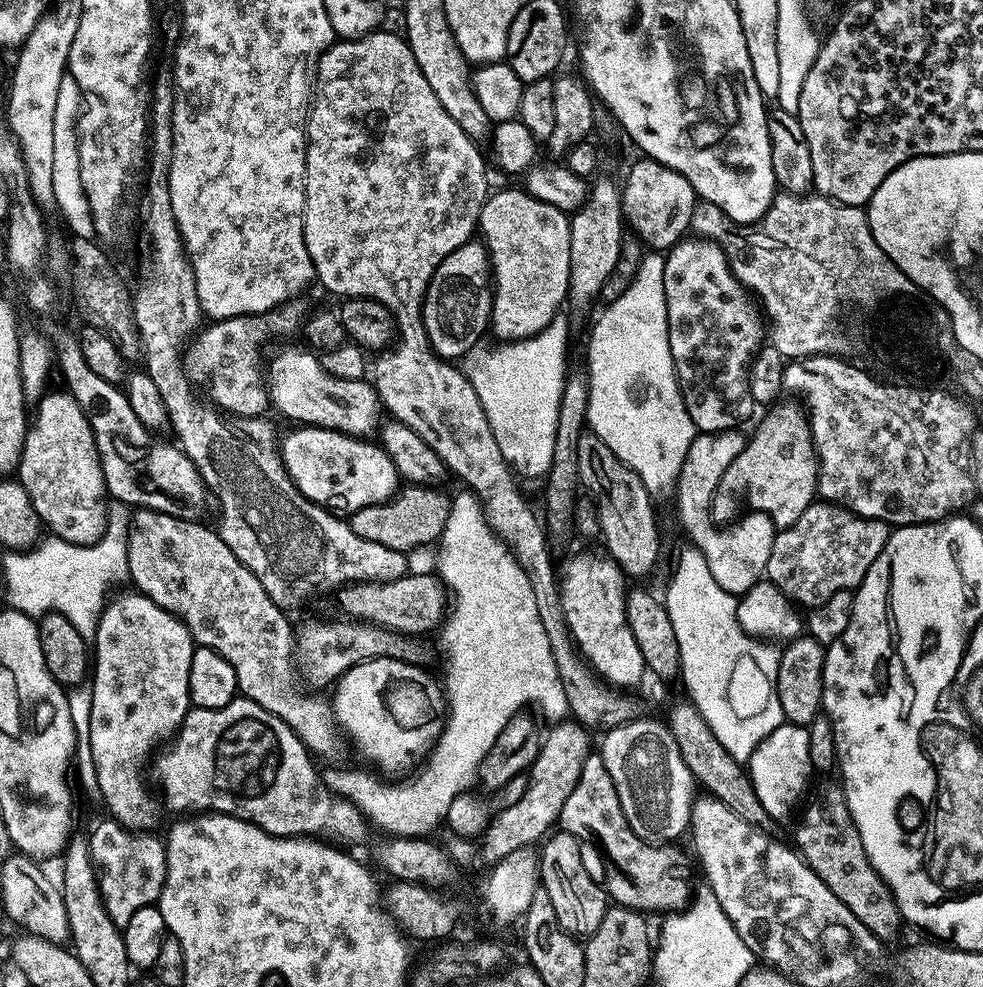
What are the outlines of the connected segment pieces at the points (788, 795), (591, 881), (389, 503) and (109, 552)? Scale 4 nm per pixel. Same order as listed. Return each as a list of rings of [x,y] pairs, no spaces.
[[[787,722],[779,724],[756,747],[751,759],[746,762],[746,771],[748,777],[752,779],[754,794],[758,794],[758,802],[762,802],[765,817],[769,821],[786,819],[795,810],[796,803],[798,808],[802,797],[809,791],[810,781],[814,776],[807,727]]]
[[[568,830],[560,831],[564,832],[553,831],[543,841],[544,849],[540,852],[540,860],[538,859],[538,880],[550,894],[550,902],[554,902],[554,914],[558,914],[562,931],[577,938],[587,938],[594,934],[594,930],[598,930],[598,922],[602,922],[610,901],[596,885],[595,878],[588,873],[584,856],[580,853],[580,844],[572,837],[575,835]]]
[[[408,484],[393,492],[392,497],[383,504],[366,506],[351,513],[350,523],[358,538],[378,542],[382,546],[390,546],[390,550],[408,554],[411,548],[420,548],[423,544],[435,545],[439,541],[452,513],[452,499],[440,486]]]
[[[112,500],[104,531],[94,544],[72,544],[59,538],[44,538],[27,550],[9,551],[4,560],[3,595],[6,600],[44,600],[44,614],[60,612],[84,640],[95,641],[96,624],[109,595],[108,587],[112,580],[128,576],[129,523],[129,505]]]

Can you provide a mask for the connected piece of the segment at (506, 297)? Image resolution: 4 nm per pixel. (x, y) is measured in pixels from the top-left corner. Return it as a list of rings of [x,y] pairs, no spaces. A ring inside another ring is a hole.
[[[519,187],[516,188],[508,188],[505,192],[493,191],[489,195],[488,201],[482,206],[482,214],[478,225],[479,235],[482,237],[482,243],[487,248],[488,257],[491,260],[490,280],[494,286],[496,283],[496,289],[493,290],[492,288],[490,292],[492,297],[490,332],[496,335],[500,339],[497,341],[500,342],[526,340],[538,335],[544,328],[549,327],[555,321],[552,319],[555,318],[556,311],[562,306],[565,307],[568,298],[568,283],[570,282],[570,238],[572,237],[572,226],[569,217],[562,210],[558,210],[538,198],[534,198],[529,192],[525,192]]]

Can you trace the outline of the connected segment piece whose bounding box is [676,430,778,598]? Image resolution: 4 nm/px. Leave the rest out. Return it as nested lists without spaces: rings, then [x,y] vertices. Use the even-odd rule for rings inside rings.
[[[739,430],[699,433],[684,459],[676,491],[682,520],[690,532],[693,539],[691,541],[706,558],[706,562],[710,566],[710,574],[714,574],[714,582],[718,582],[718,586],[722,586],[722,590],[726,590],[731,596],[737,598],[743,596],[755,584],[759,584],[767,573],[770,550],[774,546],[774,538],[778,531],[772,520],[764,513],[749,513],[735,526],[724,529],[712,522],[714,490],[718,486],[722,474],[726,474],[726,466],[730,466],[730,462],[734,462],[737,454],[744,449],[745,443],[745,433],[742,434]]]

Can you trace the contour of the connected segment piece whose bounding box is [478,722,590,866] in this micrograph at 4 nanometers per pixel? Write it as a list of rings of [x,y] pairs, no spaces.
[[[556,722],[549,728],[552,729],[549,730],[548,737],[543,737],[540,752],[530,772],[532,785],[509,808],[502,809],[497,816],[495,813],[482,833],[478,856],[488,866],[495,866],[510,854],[527,849],[527,844],[532,844],[535,840],[543,841],[553,827],[551,824],[555,825],[559,821],[560,812],[566,806],[566,798],[570,798],[570,790],[578,786],[582,766],[590,755],[589,729],[576,722]]]

